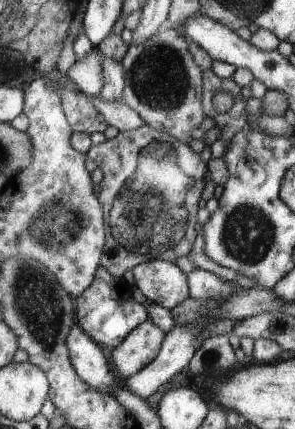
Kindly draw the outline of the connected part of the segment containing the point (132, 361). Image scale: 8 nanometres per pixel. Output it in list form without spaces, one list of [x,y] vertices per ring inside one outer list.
[[[150,319],[133,328],[122,342],[108,351],[113,370],[128,378],[151,364],[166,340],[166,332]]]

